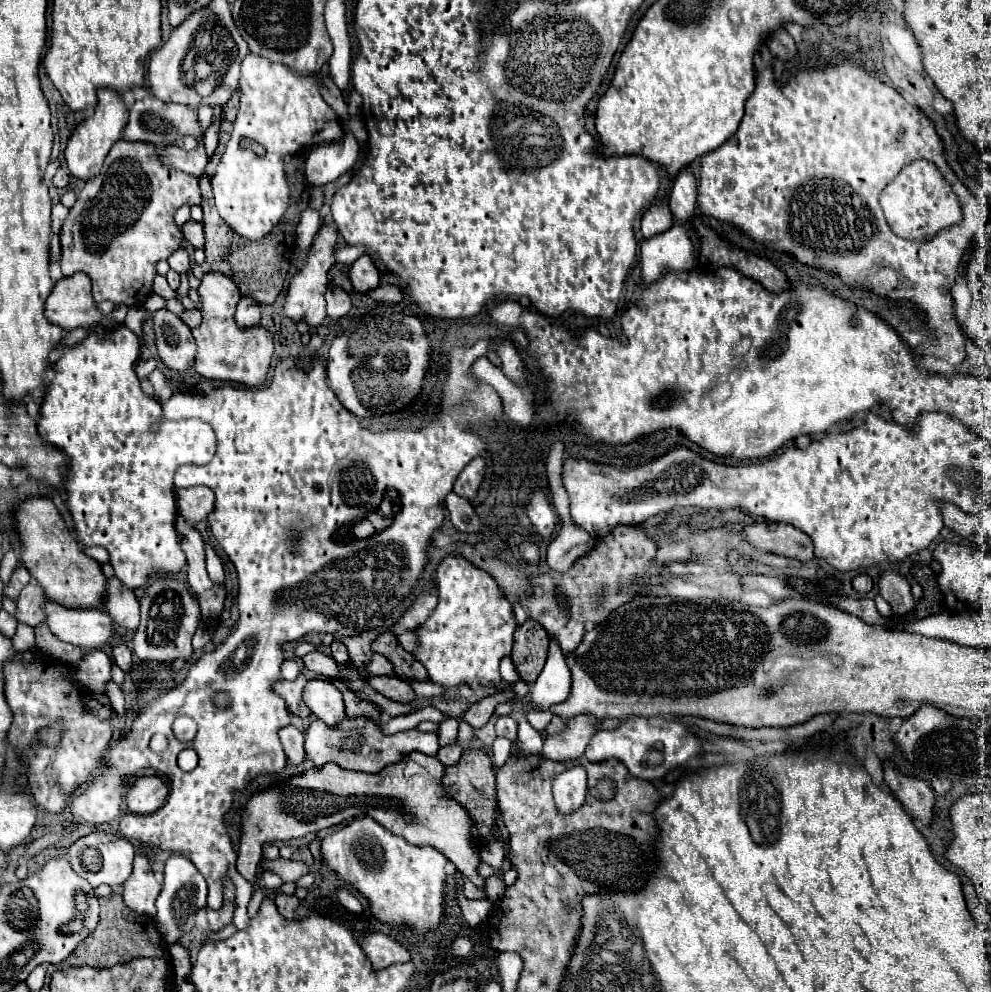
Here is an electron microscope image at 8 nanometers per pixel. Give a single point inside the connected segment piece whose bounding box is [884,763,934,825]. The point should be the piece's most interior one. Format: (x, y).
(918, 799)

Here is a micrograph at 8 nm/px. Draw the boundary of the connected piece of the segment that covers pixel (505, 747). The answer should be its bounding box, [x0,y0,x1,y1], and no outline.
[492,737,512,767]

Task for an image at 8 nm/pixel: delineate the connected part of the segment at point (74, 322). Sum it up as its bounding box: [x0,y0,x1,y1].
[46,273,102,331]

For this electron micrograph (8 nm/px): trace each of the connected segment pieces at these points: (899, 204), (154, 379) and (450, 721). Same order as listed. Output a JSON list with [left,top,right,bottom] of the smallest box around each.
[[880,159,962,241],[150,369,174,403],[438,717,462,747]]

